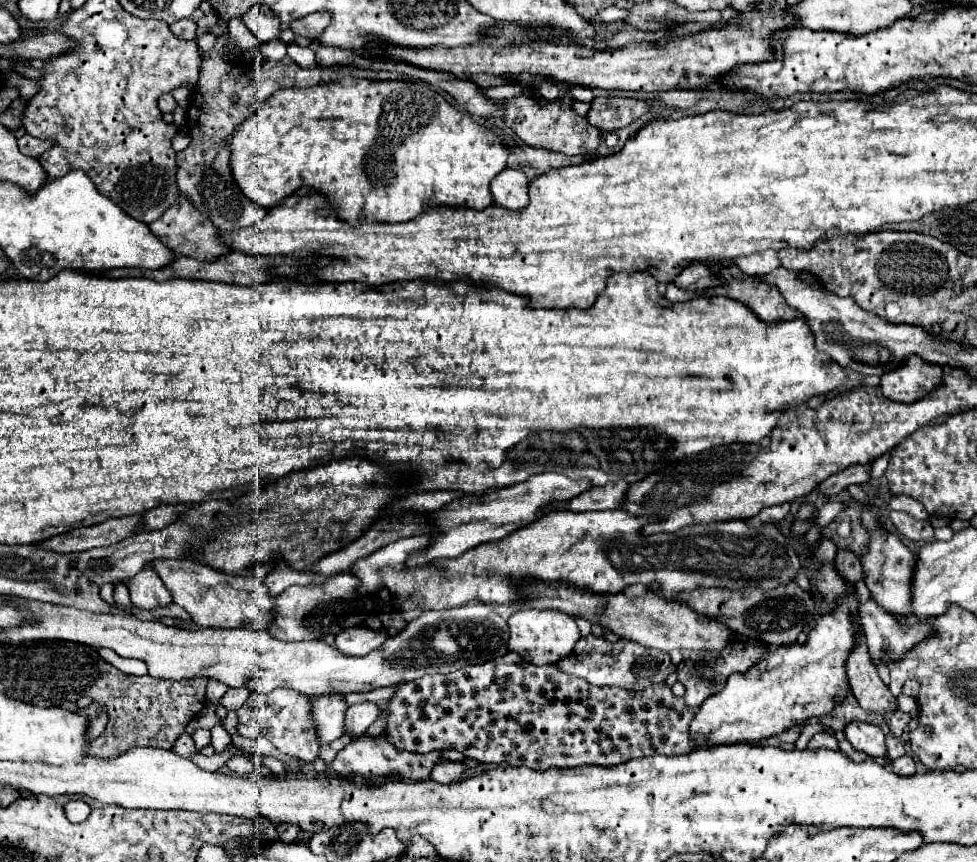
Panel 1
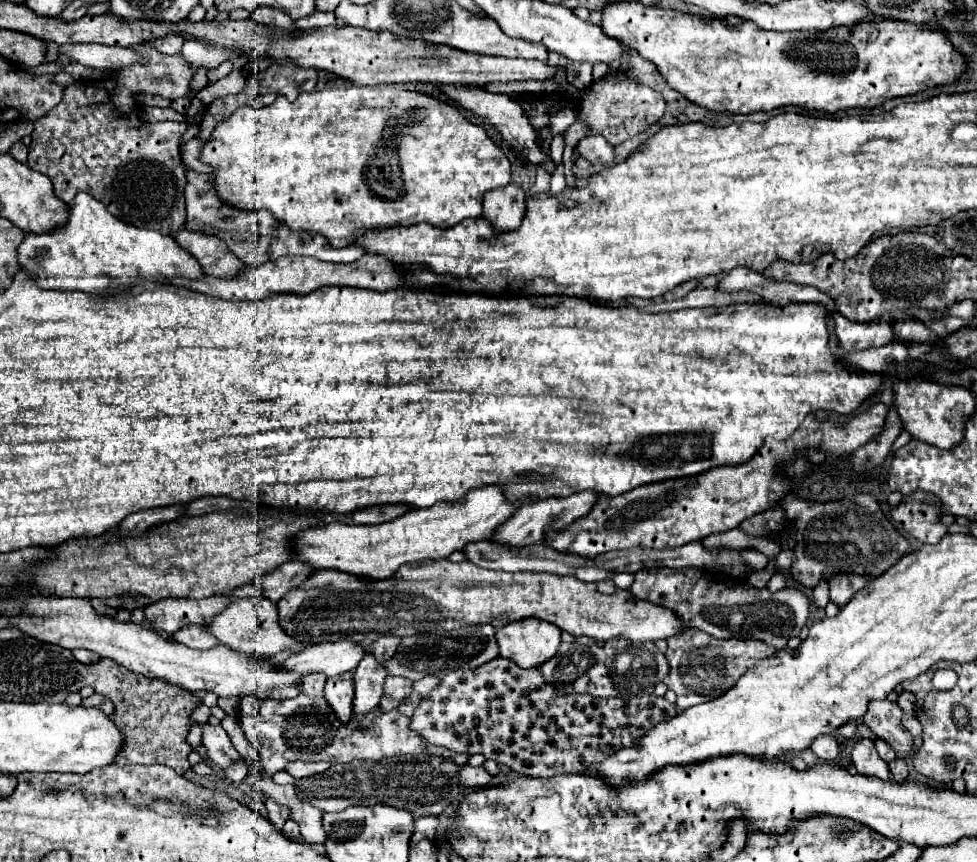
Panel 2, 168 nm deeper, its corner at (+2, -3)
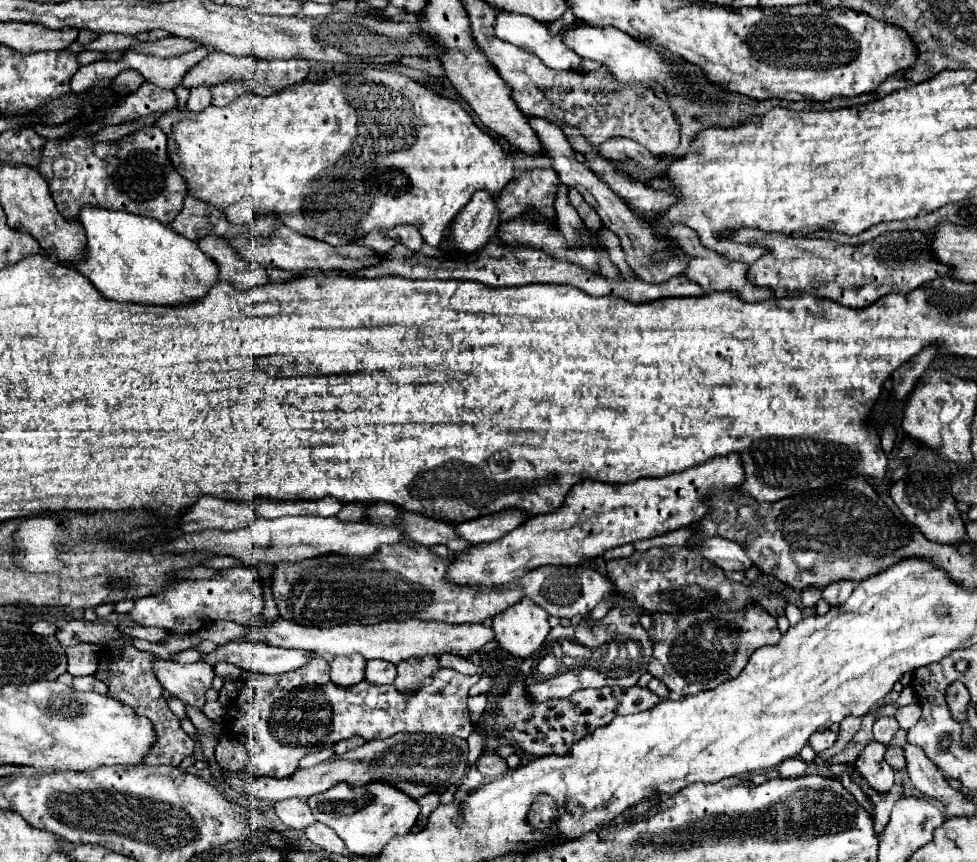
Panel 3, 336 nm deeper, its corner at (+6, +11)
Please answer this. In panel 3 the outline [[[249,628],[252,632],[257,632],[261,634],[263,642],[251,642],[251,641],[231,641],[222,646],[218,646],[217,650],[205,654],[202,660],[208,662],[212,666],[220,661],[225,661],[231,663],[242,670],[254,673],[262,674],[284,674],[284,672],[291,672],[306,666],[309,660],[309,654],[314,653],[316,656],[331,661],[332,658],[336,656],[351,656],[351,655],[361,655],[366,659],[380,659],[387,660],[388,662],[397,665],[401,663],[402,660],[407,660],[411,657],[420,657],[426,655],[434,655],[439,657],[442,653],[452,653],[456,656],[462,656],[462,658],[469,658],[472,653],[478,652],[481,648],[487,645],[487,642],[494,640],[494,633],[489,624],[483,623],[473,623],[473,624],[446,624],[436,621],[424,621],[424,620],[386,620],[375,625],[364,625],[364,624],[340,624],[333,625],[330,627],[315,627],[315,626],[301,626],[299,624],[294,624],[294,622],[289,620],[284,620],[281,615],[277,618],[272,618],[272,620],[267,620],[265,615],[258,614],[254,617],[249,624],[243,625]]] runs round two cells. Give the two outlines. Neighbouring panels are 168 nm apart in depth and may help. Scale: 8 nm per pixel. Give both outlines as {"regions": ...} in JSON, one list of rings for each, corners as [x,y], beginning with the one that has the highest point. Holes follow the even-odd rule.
{"regions":[[[[258,614],[254,617],[249,624],[243,625],[249,628],[252,632],[257,632],[261,634],[263,642],[271,644],[273,646],[278,646],[282,648],[296,648],[300,650],[309,650],[316,656],[331,661],[332,658],[336,656],[351,656],[351,655],[361,655],[366,659],[380,659],[387,660],[388,662],[397,665],[401,663],[402,660],[407,660],[411,657],[420,657],[426,655],[434,655],[439,657],[442,653],[452,653],[456,656],[462,656],[462,658],[469,658],[472,653],[478,652],[481,648],[487,645],[487,642],[494,640],[494,633],[489,624],[483,623],[473,623],[473,624],[446,624],[436,621],[424,621],[424,620],[386,620],[375,625],[364,625],[364,624],[340,624],[333,625],[330,627],[315,627],[315,626],[301,626],[299,624],[294,624],[294,622],[289,620],[284,620],[281,615],[277,618],[272,618],[272,620],[267,620],[265,615]]],[[[236,640],[218,646],[217,650],[203,655],[202,660],[212,666],[225,661],[252,673],[277,675],[306,666],[310,662],[309,654],[309,650]]]]}

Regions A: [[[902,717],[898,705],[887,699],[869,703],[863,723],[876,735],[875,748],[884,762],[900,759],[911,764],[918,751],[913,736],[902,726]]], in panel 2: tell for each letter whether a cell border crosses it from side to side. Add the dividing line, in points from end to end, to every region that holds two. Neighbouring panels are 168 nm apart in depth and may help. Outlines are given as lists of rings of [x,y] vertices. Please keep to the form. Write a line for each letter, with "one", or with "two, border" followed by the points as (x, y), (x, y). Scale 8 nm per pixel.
A: two, border (876, 738), (880, 737), (883, 739), (892, 748), (896, 758)

